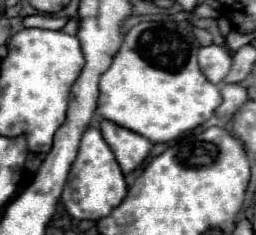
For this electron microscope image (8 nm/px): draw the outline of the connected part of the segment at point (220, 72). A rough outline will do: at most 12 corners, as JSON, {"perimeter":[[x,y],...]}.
{"perimeter":[[225,47],[199,49],[199,67],[211,83],[221,83],[231,69]]}

